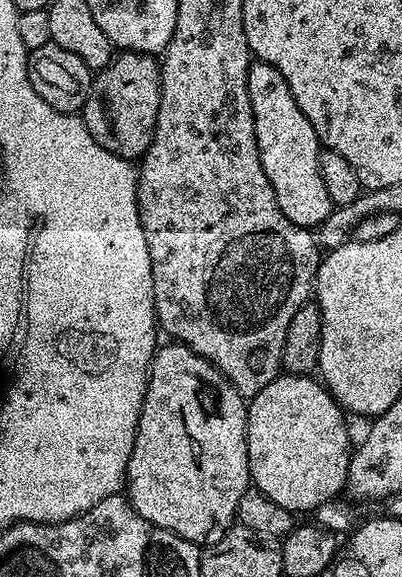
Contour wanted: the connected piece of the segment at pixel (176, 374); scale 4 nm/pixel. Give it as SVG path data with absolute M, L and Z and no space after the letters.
M177 342L163 343L155 351L154 361L150 364L150 377L146 383L146 393L144 394L144 402L140 410L136 438L132 446L132 458L128 458L128 466L126 467L124 492L130 504L136 510L136 514L140 514L140 518L144 518L148 522L152 522L156 526L160 526L164 530L168 530L193 544L209 546L220 542L220 538L224 538L224 534L230 531L235 523L240 498L252 484L250 467L248 466L248 446L246 445L247 407L248 404L244 397L234 389L234 385L230 383L228 377L213 362L204 359L203 356L197 356L192 349L183 344Z

